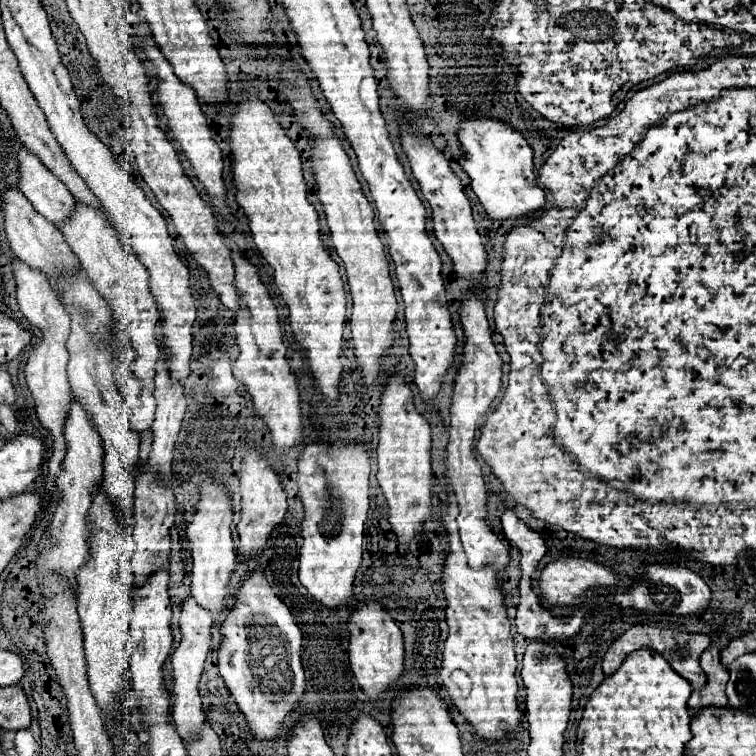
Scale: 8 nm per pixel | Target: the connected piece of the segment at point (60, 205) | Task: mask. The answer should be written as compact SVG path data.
M25 148L19 152L19 174L21 192L41 216L45 216L55 226L63 224L71 216L75 210L75 198L67 186Z

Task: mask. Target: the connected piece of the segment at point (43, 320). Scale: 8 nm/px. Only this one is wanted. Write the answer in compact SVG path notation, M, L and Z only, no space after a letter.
M21 260L13 262L15 268L15 278L17 278L17 302L19 308L23 312L23 316L41 330L43 340L41 344L35 348L35 352L29 356L27 366L25 366L25 380L27 386L31 390L31 396L35 400L35 412L37 418L41 422L43 428L49 430L49 434L53 436L53 454L49 458L49 478L57 480L57 476L63 470L63 458L65 458L65 438L63 438L63 426L65 426L65 418L67 412L73 404L73 392L67 380L67 348L65 342L69 338L69 316L63 308L63 304L57 300L55 292L51 290L51 286L47 284L47 278L33 268L27 268L27 264L23 264Z

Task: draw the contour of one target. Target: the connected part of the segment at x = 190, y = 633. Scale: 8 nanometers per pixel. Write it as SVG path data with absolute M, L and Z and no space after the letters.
M189 594L187 600L183 602L183 610L181 610L181 618L179 618L179 628L181 628L181 642L173 652L171 664L173 664L173 676L175 676L175 702L173 702L173 720L175 720L175 728L181 736L183 742L191 742L195 740L199 728L205 722L205 714L201 708L201 696L197 692L197 684L203 672L203 664L205 658L209 654L209 646L211 646L211 626L213 626L213 618L211 612L207 612L203 606L199 606L195 602L195 598Z

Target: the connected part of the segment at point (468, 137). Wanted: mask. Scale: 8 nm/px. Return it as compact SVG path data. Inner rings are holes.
M469 116L467 120L463 120L459 124L457 138L461 142L461 152L463 152L459 164L471 178L471 188L491 218L505 220L505 218L527 216L527 214L537 212L545 204L545 192L537 186L535 174L533 174L533 150L515 128L511 128L509 124L505 124L497 118Z

